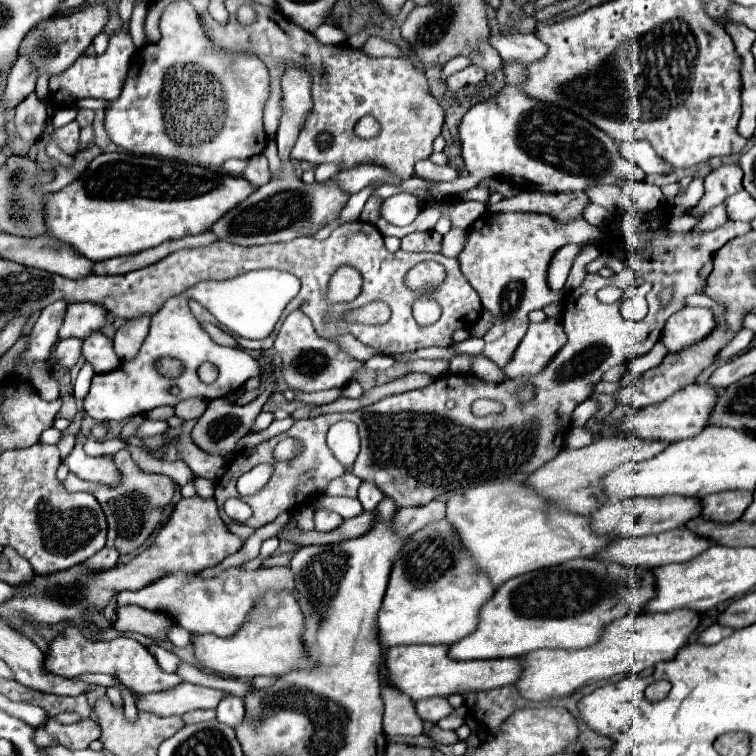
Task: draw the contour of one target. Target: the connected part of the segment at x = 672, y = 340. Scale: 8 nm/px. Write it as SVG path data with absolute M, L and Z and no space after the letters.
M687 306L667 320L661 342L665 344L667 354L677 354L697 344L697 340L707 338L713 330L715 320L709 308Z

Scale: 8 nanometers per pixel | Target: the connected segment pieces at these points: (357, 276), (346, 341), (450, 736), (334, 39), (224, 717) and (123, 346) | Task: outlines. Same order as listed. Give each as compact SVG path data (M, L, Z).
M343 266L333 274L333 278L329 282L327 298L331 300L331 304L335 304L335 302L351 302L353 298L359 296L362 282L362 276L356 269Z
M351 334L337 336L337 338L333 338L333 340L339 342L341 348L343 348L347 354L351 354L353 358L357 358L357 360L361 360L361 362L365 362L365 360L369 360L369 358L373 358L373 356L383 354L383 352L379 352L379 350L375 350L375 348L367 348L365 344L361 344L359 340L355 340Z
M433 726L429 730L429 740L433 744L455 744L459 738L455 732L449 732L449 730L441 730L439 726Z
M326 23L313 31L312 34L319 42L327 45L341 44L347 40L347 36L340 26L328 25Z
M227 696L217 706L217 720L231 728L237 728L241 724L243 716L245 716L245 708L243 708L243 700L239 696Z
M139 316L139 320L127 320L117 332L115 332L115 354L119 360L131 360L139 352L139 346L143 344L147 332L149 332L151 316Z

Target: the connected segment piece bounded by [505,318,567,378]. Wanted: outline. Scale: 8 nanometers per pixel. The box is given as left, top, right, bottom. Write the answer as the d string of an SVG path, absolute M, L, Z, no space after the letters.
M543 320L529 324L525 338L513 354L513 360L505 366L509 378L521 378L527 374L539 374L555 358L555 354L567 342L563 324L559 320Z

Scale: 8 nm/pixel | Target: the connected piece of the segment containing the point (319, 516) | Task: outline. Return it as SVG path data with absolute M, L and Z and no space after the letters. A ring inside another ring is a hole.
M329 510L315 512L315 530L317 532L331 532L331 530L339 528L341 522L343 522L343 518L335 512L329 512Z

